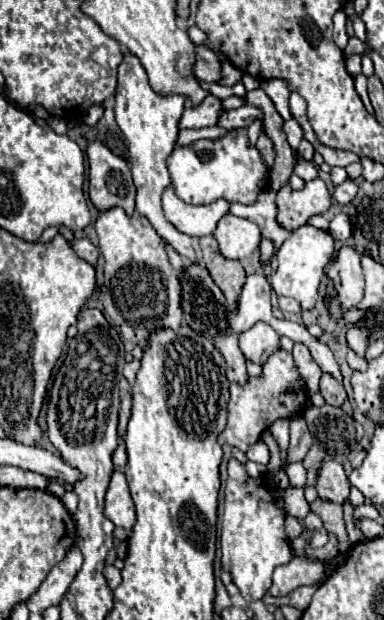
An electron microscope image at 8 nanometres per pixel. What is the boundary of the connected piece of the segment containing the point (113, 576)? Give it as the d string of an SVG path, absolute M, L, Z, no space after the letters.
M106 566L106 568L104 568L104 576L106 576L108 586L110 586L112 590L116 590L116 588L120 586L120 582L122 582L122 578L120 578L120 570L118 570L116 566Z

